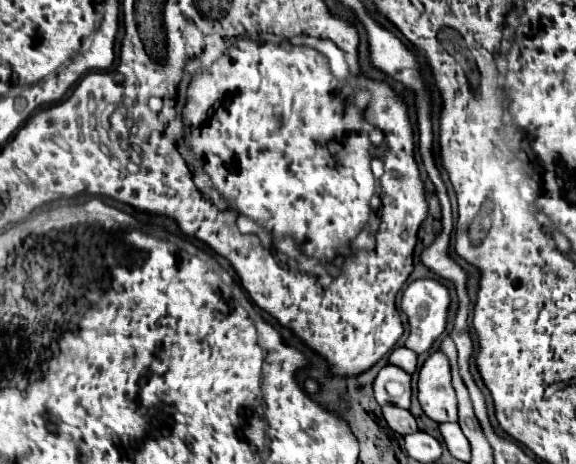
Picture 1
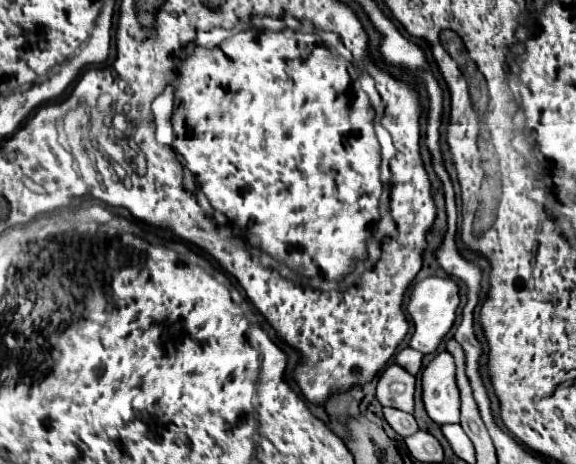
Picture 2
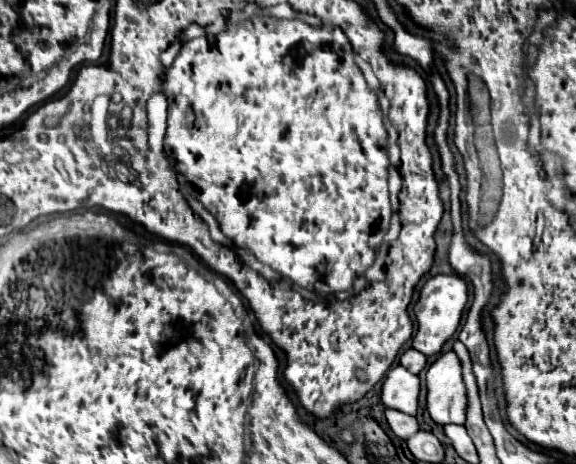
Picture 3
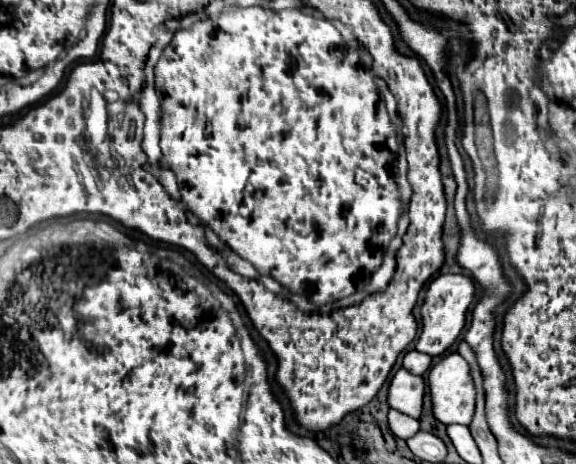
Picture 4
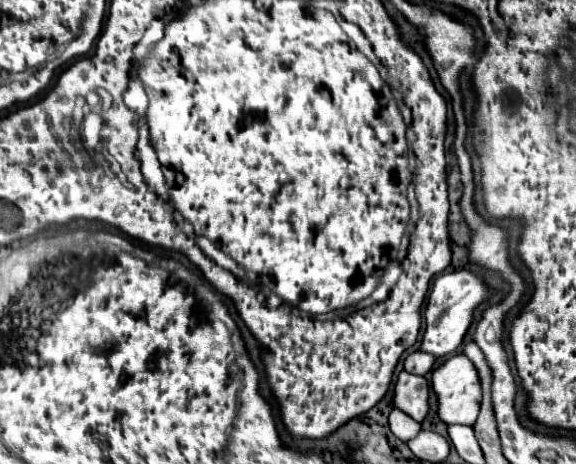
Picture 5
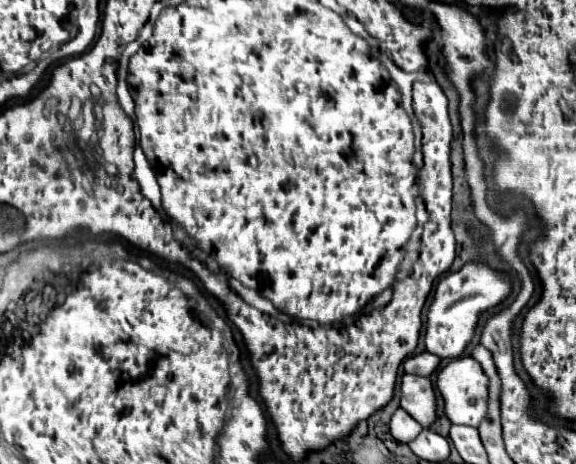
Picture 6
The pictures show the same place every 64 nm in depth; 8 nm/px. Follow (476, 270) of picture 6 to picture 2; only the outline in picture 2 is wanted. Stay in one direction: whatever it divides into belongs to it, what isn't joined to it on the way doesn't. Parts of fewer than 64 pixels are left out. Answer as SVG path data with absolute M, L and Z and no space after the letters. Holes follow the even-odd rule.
M426 278L422 282L416 282L412 286L412 294L408 300L408 314L414 322L414 334L410 338L410 348L422 352L422 354L430 354L438 348L438 344L442 342L442 338L446 336L446 332L452 328L454 324L454 316L456 316L456 308L460 304L460 294L458 294L458 286L452 278Z

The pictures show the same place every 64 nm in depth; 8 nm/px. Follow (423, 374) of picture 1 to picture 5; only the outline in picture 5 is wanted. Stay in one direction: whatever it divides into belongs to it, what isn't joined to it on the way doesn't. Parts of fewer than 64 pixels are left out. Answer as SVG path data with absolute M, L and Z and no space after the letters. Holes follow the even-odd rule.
M462 354L450 356L432 372L432 388L438 398L438 416L446 424L466 424L472 426L478 416L478 404L482 400L482 390L478 382L478 374L474 372L474 364Z

